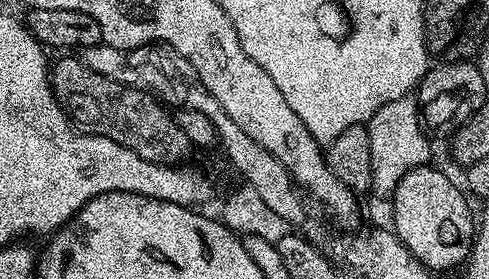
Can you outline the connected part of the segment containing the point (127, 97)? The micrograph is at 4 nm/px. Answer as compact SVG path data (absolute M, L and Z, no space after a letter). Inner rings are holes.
M75 54L64 55L67 56L64 60L59 60L56 64L54 61L50 65L51 89L55 91L57 102L64 112L80 129L109 138L113 142L133 150L133 154L141 154L141 158L146 160L175 162L178 161L177 158L183 151L188 150L188 140L178 128L174 115L156 97L139 88L126 88L121 82L113 82L109 78L97 74L97 70L89 70L89 66L85 66L78 55L71 55Z

